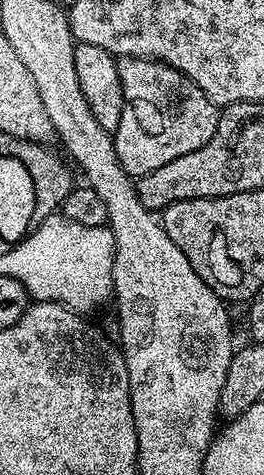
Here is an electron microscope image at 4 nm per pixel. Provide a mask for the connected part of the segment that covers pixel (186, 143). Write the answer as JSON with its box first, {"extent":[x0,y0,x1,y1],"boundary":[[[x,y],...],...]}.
{"extent":[113,89,221,177],"boundary":[[[191,89],[185,95],[185,105],[187,105],[187,113],[185,113],[185,121],[183,119],[179,121],[181,129],[177,127],[177,119],[175,125],[171,127],[171,117],[167,115],[159,117],[157,107],[151,113],[155,115],[153,125],[147,123],[149,117],[145,117],[145,113],[127,113],[125,121],[119,122],[121,129],[113,132],[115,152],[117,161],[121,163],[127,175],[138,177],[153,173],[153,169],[161,169],[161,165],[169,165],[169,161],[177,157],[185,157],[185,153],[193,153],[193,149],[201,149],[201,145],[205,145],[209,137],[217,133],[217,121],[221,111],[213,100],[205,101],[205,97],[197,93],[197,89],[195,91]]]}

